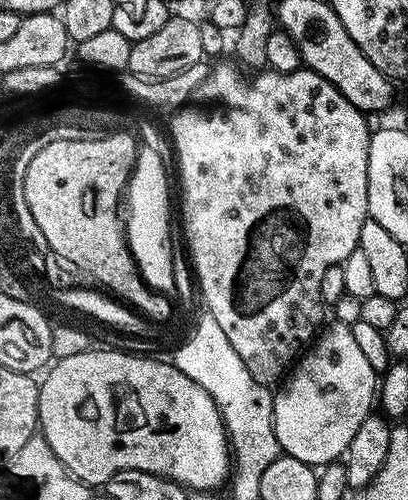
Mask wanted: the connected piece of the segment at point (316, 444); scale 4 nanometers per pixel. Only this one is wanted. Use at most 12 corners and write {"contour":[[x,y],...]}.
{"contour":[[337,321],[272,399],[281,451],[343,459],[378,371]]}

